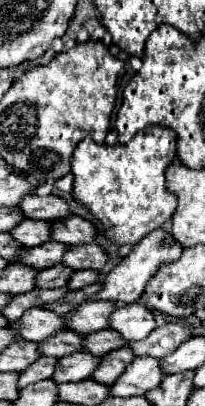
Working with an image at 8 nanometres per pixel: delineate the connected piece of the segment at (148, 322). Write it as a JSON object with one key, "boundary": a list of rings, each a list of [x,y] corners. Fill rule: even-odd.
{"boundary":[[[137,302],[119,306],[111,316],[111,328],[121,332],[125,340],[143,340],[151,330],[157,328],[155,312]]]}

